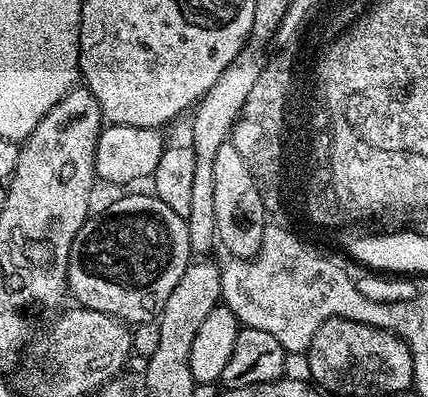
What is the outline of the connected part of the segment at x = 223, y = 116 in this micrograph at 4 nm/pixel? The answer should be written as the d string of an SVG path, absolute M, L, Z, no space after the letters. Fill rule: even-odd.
M263 18L257 24L257 32L251 32L246 44L233 58L233 62L217 78L217 82L194 105L195 117L191 120L191 140L189 147L195 152L197 166L193 169L193 187L189 214L186 216L187 229L189 230L189 246L192 253L207 254L217 244L215 234L215 219L213 218L213 161L217 158L217 150L228 141L231 127L239 117L240 110L245 106L245 98L249 98L249 90L253 90L268 51L267 43L279 35L278 26L271 26L271 18Z

